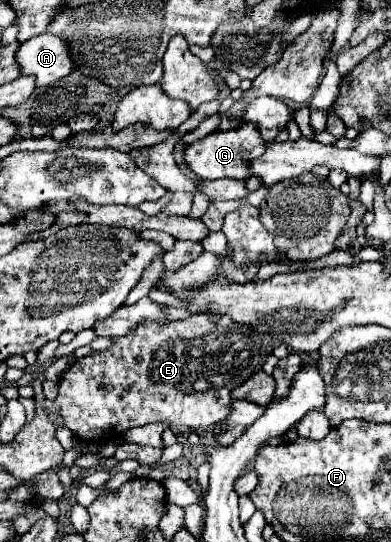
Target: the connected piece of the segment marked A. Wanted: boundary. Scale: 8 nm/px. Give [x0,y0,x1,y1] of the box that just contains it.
[16,32,74,86]

